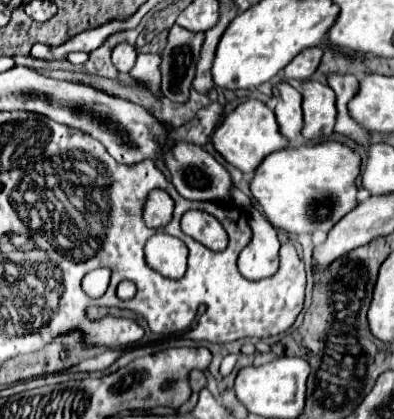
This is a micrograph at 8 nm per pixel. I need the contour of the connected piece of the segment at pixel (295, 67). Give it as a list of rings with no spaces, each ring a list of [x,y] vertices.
[[[305,49],[303,53],[299,53],[287,67],[285,67],[285,77],[287,79],[299,79],[299,81],[305,81],[309,79],[319,63],[321,63],[321,57],[323,57],[323,49]]]

